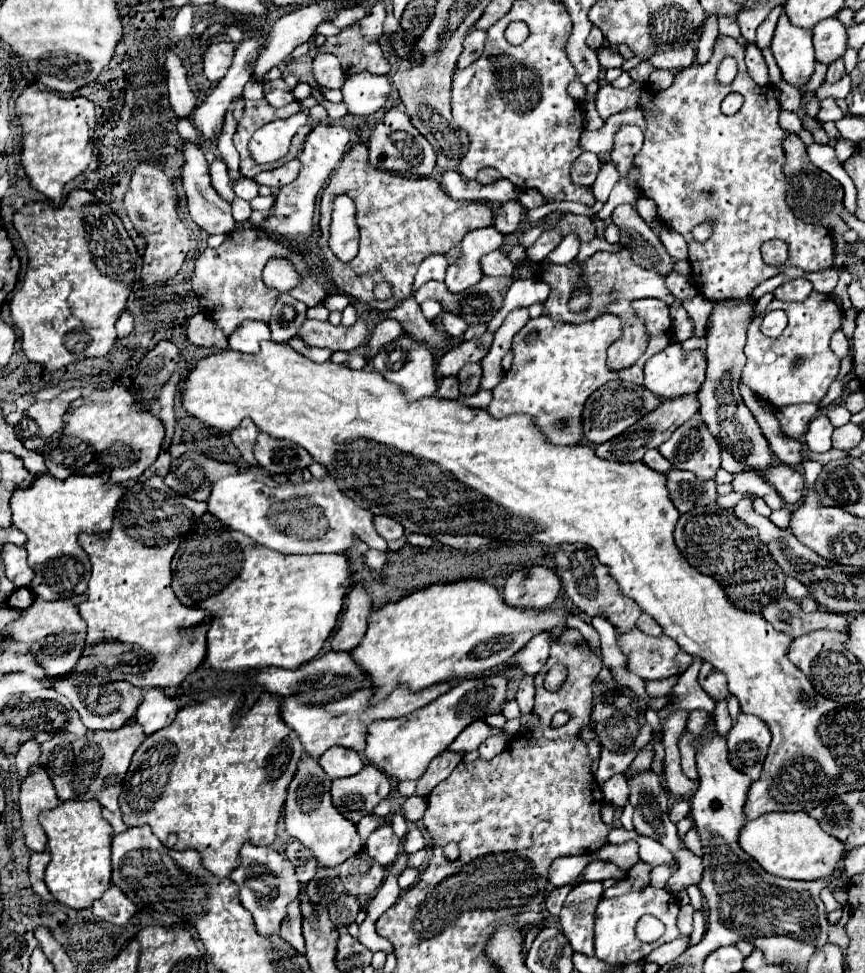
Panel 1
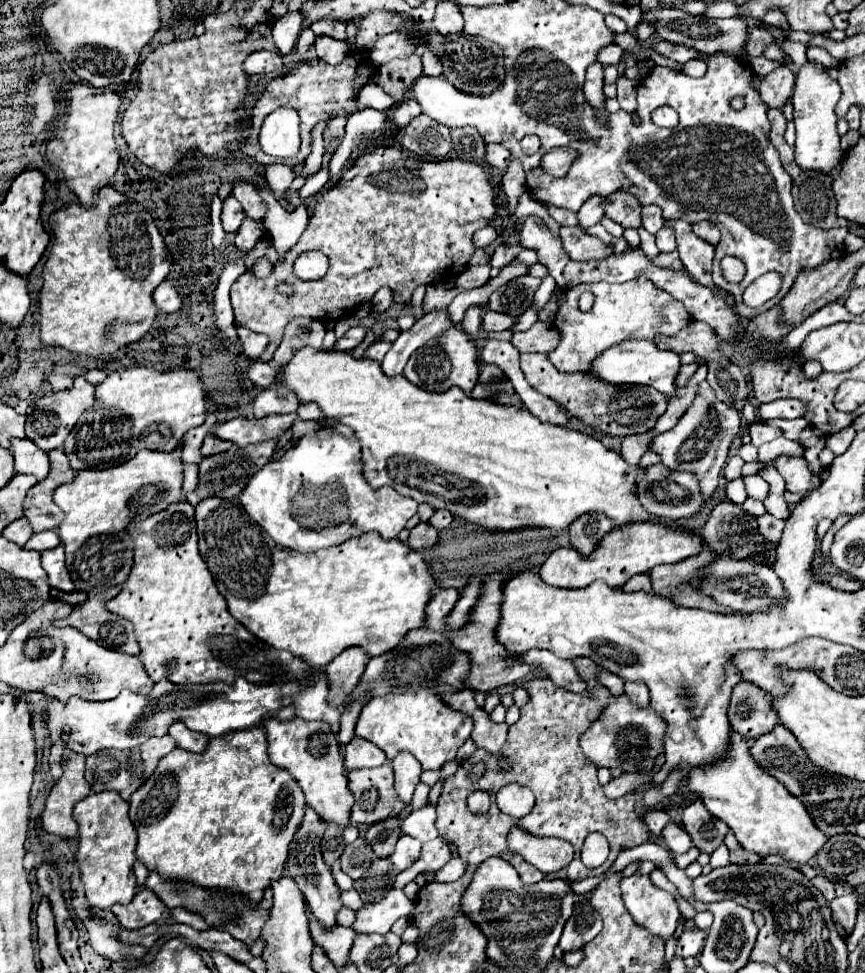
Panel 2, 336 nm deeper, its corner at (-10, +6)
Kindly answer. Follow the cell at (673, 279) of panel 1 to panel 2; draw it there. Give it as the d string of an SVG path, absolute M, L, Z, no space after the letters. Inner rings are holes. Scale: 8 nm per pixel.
M663 227L663 229L659 229L659 233L655 235L657 237L657 247L661 249L661 251L673 251L677 245L675 245L675 233L673 233L673 229L669 229L669 227Z

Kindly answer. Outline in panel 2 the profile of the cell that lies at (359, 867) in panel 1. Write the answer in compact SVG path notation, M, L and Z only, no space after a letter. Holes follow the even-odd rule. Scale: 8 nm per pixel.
M395 815L395 817L389 817L389 819L379 821L377 825L369 827L369 831L365 833L365 839L371 843L377 857L389 857L393 853L395 843L401 837L399 825L401 825L401 821Z

